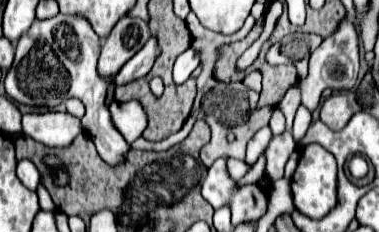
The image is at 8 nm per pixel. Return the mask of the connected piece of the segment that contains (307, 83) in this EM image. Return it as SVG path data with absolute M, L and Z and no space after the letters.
M347 17L339 23L339 29L327 37L317 51L313 51L311 61L309 61L309 75L305 81L299 83L301 87L301 101L303 105L313 111L319 107L319 99L325 87L337 89L337 91L347 91L353 89L357 83L357 73L359 73L359 37L355 31L355 23Z

